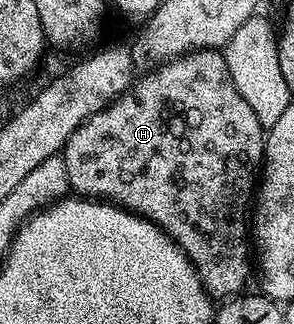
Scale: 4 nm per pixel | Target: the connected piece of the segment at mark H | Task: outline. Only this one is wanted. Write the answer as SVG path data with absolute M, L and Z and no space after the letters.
M220 50L186 51L184 55L160 64L156 69L142 74L125 94L118 96L108 107L97 111L65 142L63 158L67 165L69 186L78 196L116 203L117 206L132 211L134 215L142 215L162 231L165 231L183 249L183 253L193 262L201 284L210 297L237 297L246 290L245 282L249 279L249 259L251 263L251 223L247 216L251 211L251 200L255 195L255 184L263 170L265 161L266 128L261 126L259 117L255 117L255 109L243 101L239 89L231 81L231 73L227 69L227 61Z

